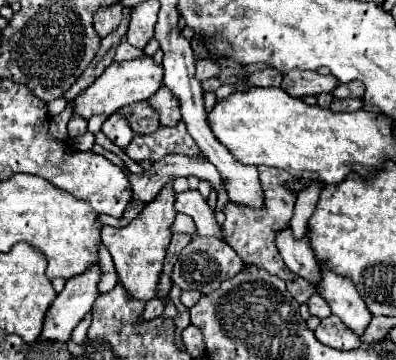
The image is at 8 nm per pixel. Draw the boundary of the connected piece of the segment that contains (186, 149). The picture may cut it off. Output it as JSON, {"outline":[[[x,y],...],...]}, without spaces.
{"outline":[[[178,122],[178,126],[158,126],[154,134],[146,134],[146,138],[134,136],[132,142],[126,146],[128,156],[148,156],[148,160],[160,160],[166,154],[178,152],[186,156],[200,154],[184,122]]]}

